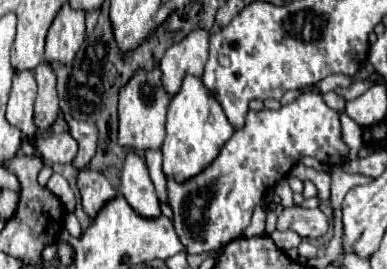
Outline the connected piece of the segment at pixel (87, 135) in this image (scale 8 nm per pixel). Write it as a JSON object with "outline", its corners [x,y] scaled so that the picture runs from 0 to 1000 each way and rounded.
{"outline":[[[171,439],[181,498],[191,506],[191,520],[202,528],[202,572],[186,602],[191,625],[217,625],[222,617],[222,572],[238,572],[248,558],[248,513],[253,513],[253,483],[243,461],[227,454],[207,454],[191,439]]]}

